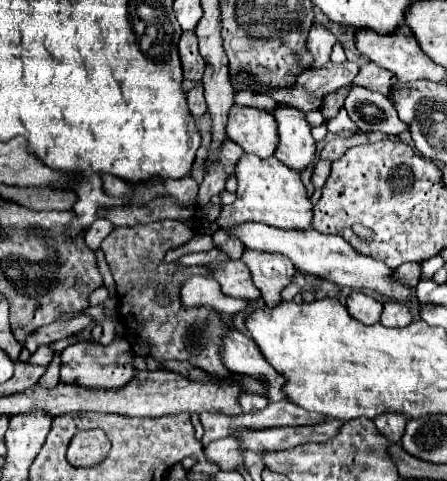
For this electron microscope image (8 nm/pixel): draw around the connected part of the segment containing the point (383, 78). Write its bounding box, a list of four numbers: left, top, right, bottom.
[354,62,398,96]

